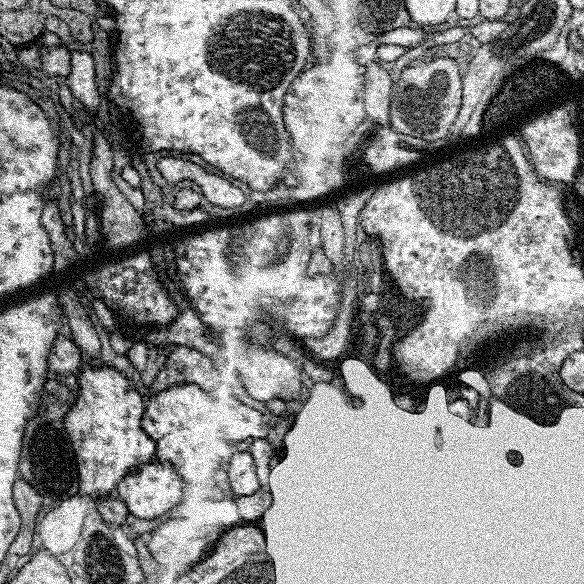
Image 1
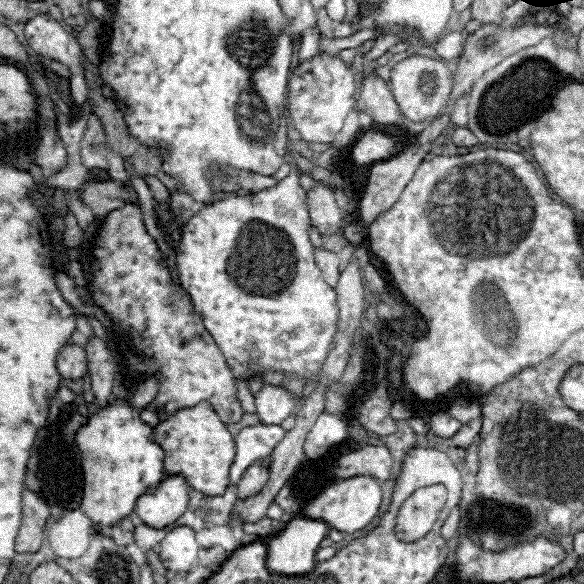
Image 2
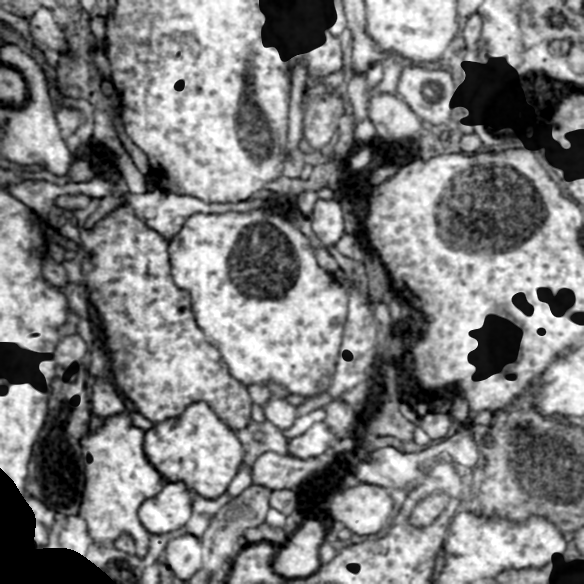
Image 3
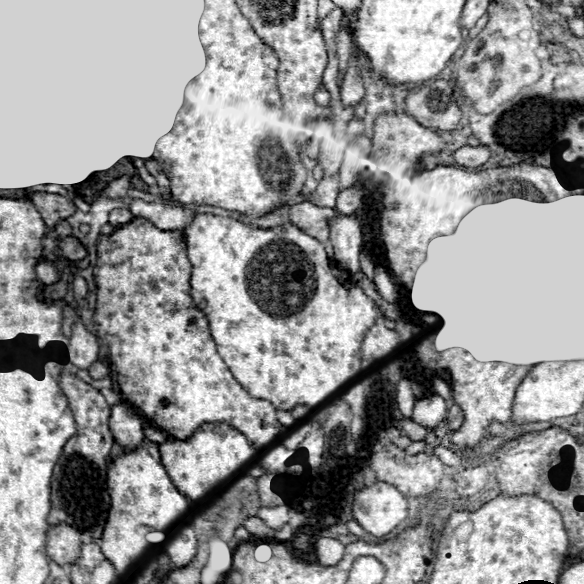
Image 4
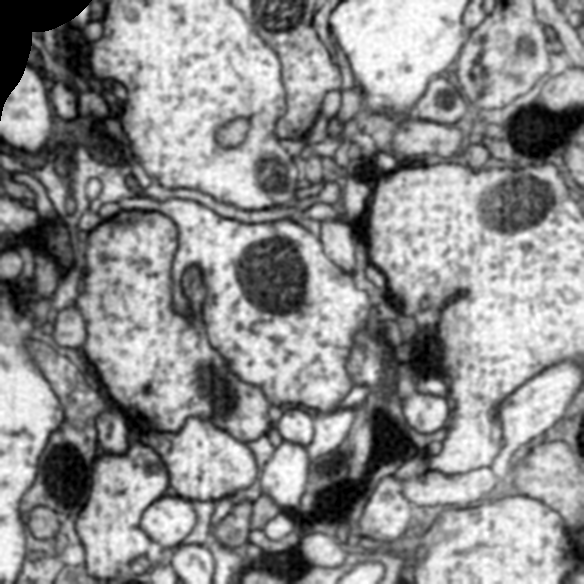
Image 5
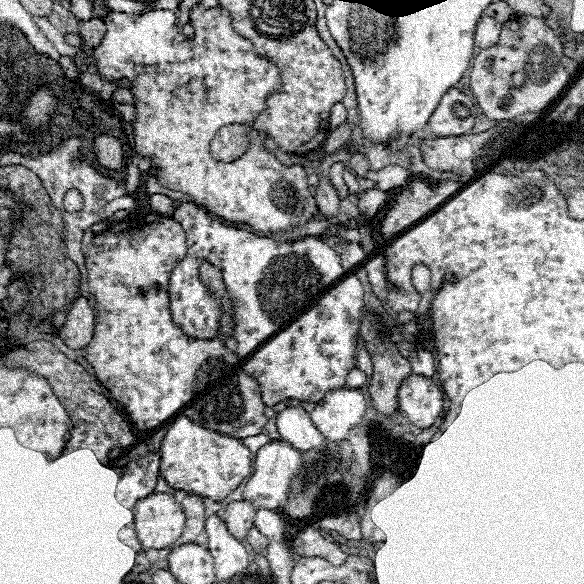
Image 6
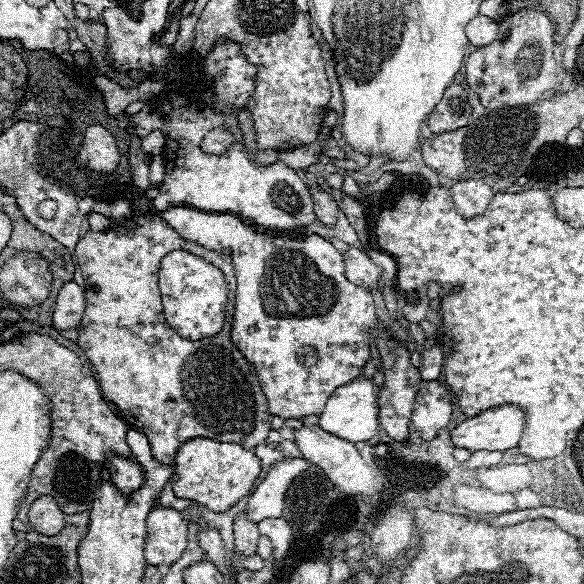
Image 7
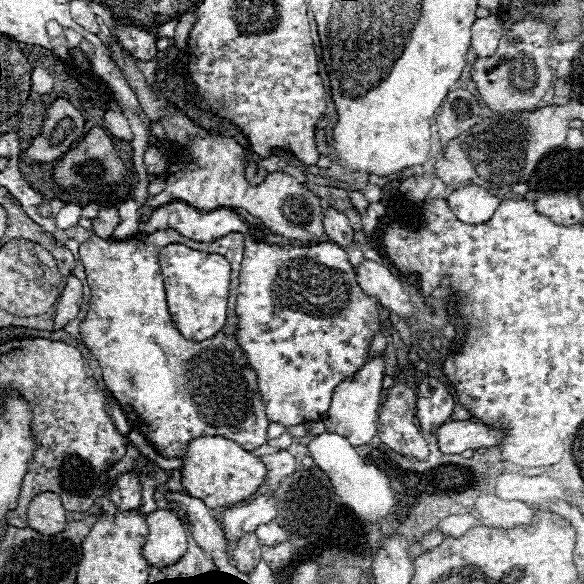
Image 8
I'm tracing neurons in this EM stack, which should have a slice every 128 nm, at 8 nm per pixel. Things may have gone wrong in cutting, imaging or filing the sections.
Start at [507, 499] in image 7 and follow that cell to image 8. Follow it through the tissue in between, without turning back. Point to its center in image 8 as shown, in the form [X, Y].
[495, 513]

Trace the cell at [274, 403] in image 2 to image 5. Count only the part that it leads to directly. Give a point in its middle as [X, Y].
[296, 426]

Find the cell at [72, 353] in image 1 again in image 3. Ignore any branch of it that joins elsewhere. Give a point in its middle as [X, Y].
[72, 349]

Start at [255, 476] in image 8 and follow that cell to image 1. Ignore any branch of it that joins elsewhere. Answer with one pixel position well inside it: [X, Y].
[188, 431]

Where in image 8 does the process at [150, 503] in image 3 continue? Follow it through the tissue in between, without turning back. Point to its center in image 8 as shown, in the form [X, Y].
[166, 543]

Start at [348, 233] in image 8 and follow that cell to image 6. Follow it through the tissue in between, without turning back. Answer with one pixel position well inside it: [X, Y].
[328, 200]

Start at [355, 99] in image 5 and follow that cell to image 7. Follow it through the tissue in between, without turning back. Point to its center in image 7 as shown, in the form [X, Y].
[301, 158]

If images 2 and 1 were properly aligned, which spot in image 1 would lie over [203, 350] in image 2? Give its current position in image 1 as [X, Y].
[194, 337]

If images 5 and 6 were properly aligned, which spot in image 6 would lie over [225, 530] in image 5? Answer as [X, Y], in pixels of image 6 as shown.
[217, 522]

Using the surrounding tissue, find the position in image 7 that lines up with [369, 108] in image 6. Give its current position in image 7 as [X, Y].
[362, 100]

